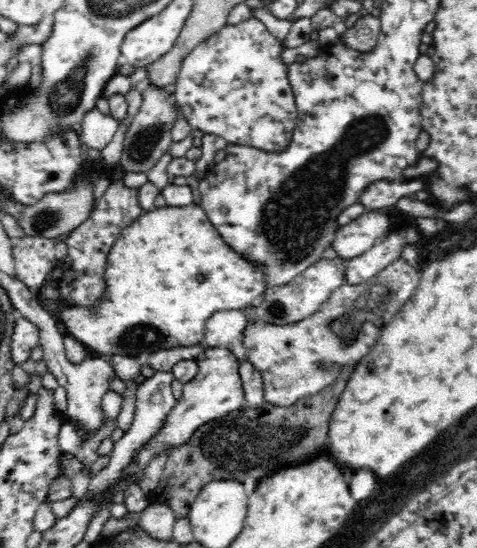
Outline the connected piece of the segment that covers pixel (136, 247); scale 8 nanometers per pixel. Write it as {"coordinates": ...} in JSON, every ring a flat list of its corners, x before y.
{"coordinates":[[195,202,183,207,164,206,161,208,150,209,148,212,143,213,135,223,131,223,129,227,125,227,121,231,116,242,111,247,109,255,107,255,108,267,105,272,105,296,101,297,101,301,93,307,72,307,65,308,59,311,61,321,67,328,68,334,77,338,86,347,94,349,104,355,106,358,110,354,130,355,138,356,140,358,146,358,155,351,161,351,161,349,175,349,175,347,185,347,185,345,197,345,201,343,205,345,203,337,205,337,205,323,207,319,217,313,217,311,229,311,229,309,237,309,245,311,250,306,254,306,266,294,265,287,265,274,263,274,262,268,258,267,251,260,243,258,243,255,239,252,235,252,233,248,229,248,227,242,221,239,221,234,217,232,215,226,207,218,205,210]]}

